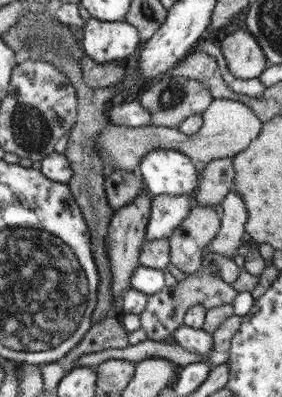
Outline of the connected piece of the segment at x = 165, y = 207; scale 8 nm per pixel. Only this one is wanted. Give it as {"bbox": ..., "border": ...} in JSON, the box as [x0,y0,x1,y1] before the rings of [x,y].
{"bbox":[145,196,193,242],"border":[[[153,196],[145,242],[167,240],[171,232],[187,218],[191,208],[193,206],[187,196]]]}

